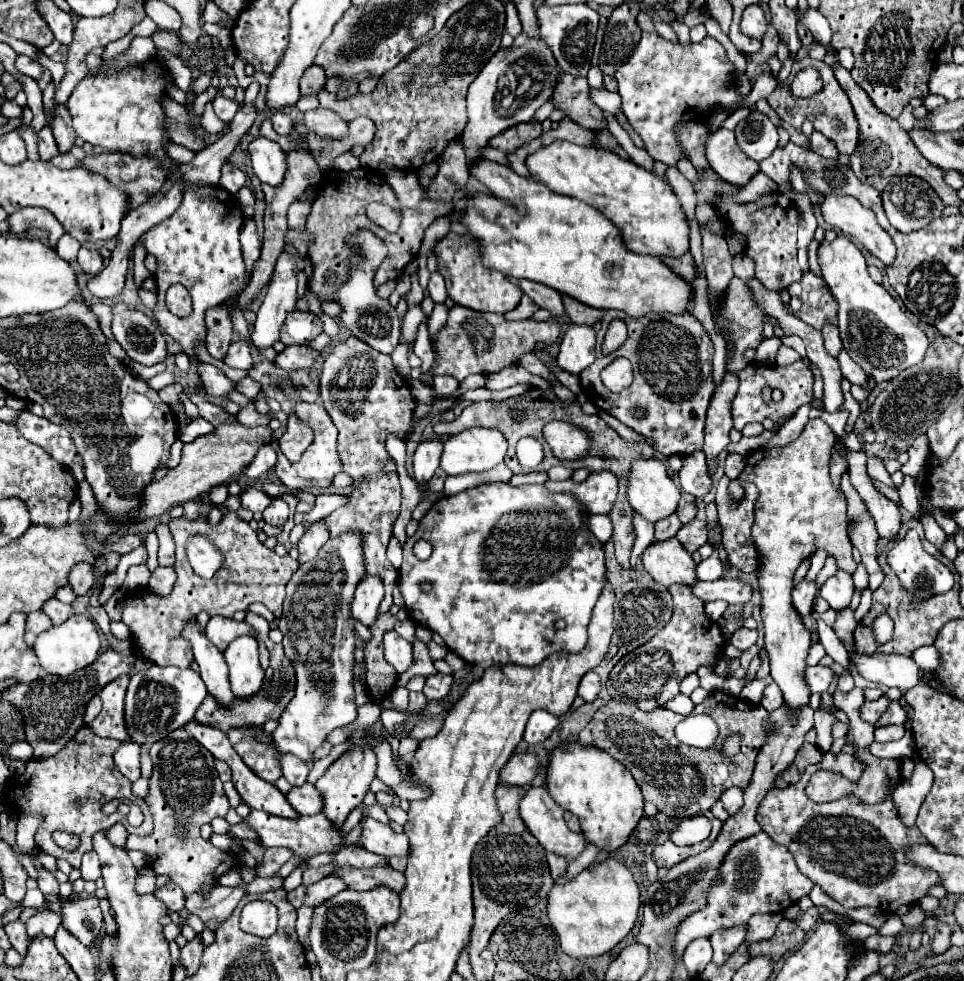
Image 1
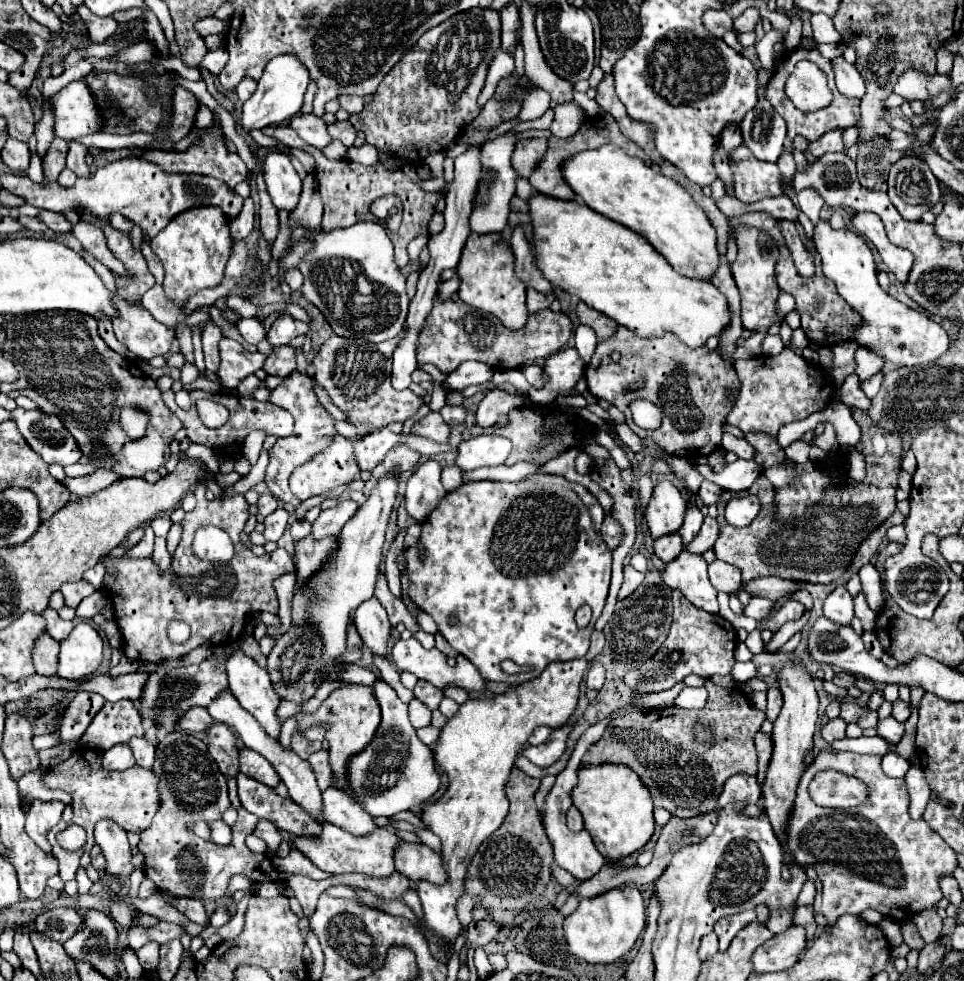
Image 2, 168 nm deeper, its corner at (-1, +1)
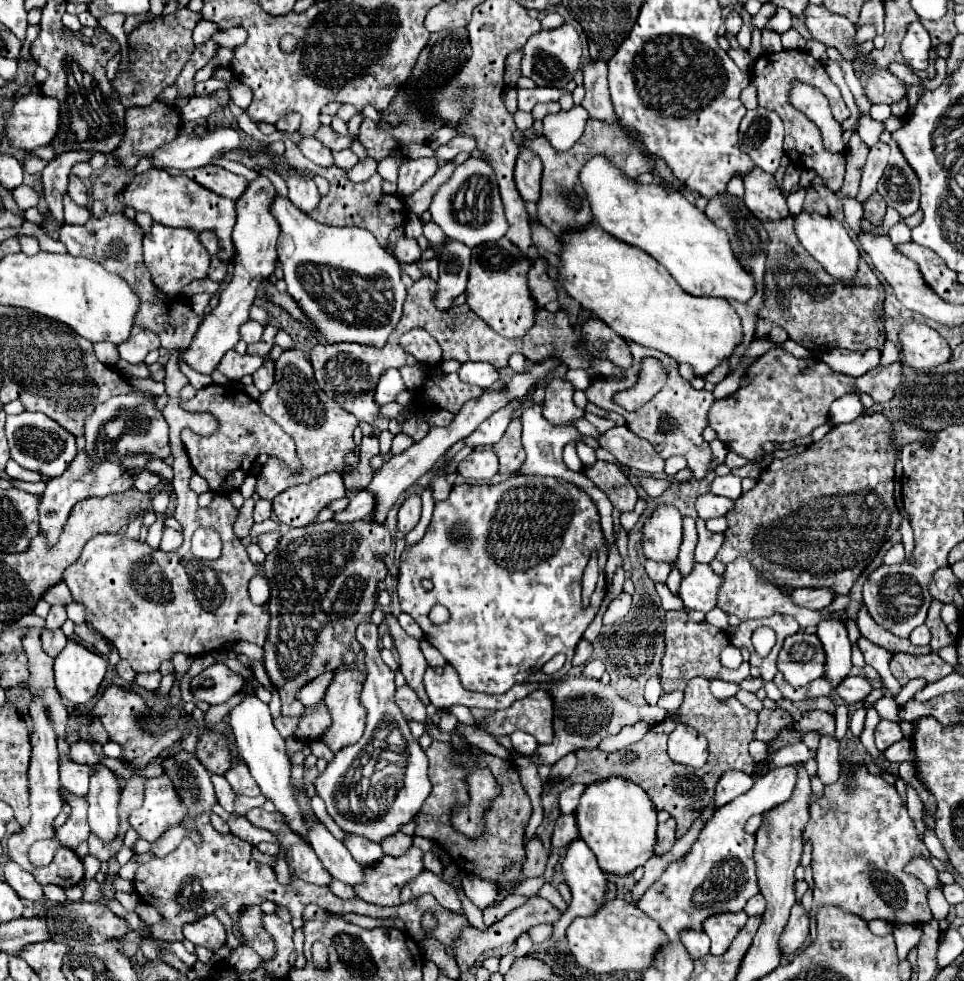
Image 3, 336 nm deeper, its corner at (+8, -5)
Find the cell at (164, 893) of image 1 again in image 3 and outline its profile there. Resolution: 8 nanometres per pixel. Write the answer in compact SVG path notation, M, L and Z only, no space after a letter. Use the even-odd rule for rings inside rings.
M207 915L207 917L203 917L203 919L195 921L195 923L185 925L183 927L183 935L191 943L203 945L203 947L207 947L211 951L217 951L227 941L225 927L221 925L221 921L215 915Z

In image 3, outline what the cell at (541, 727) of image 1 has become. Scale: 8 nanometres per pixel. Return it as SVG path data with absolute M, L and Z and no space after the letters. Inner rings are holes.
M515 731L511 733L511 743L513 743L513 749L519 751L521 755L529 755L529 753L535 753L537 749L537 741L533 735L525 733L525 731Z

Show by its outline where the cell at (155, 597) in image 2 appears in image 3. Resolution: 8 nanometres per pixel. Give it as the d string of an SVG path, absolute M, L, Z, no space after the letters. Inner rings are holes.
M173 353L167 367L165 387L167 405L163 415L171 427L171 455L175 459L173 489L177 507L173 517L183 529L183 543L177 551L165 553L151 549L141 539L129 539L121 533L95 535L83 547L79 559L63 573L73 601L85 605L85 621L91 623L105 639L109 639L135 673L153 673L175 653L205 655L233 641L263 645L267 637L269 611L267 605L253 605L247 593L247 583L255 573L263 573L249 561L245 547L233 533L237 509L227 495L215 495L207 509L197 505L197 493L189 489L189 457L181 443L181 429L187 427L185 411L181 409L180 391L187 377L179 371L177 355ZM197 527L213 527L223 533L223 553L215 561L195 559L191 553L191 537Z

